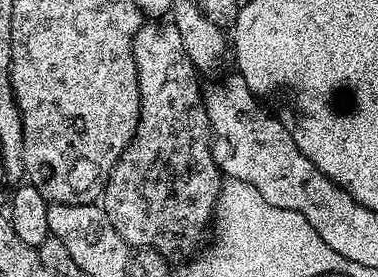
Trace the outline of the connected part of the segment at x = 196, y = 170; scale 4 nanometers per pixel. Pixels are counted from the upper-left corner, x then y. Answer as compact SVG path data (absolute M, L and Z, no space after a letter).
M145 21L133 37L133 61L139 86L139 120L131 144L109 173L101 206L113 229L131 249L151 249L162 239L175 239L199 231L213 219L221 172L211 152L211 126L203 107L203 91L196 64L187 55L181 33L173 21Z

